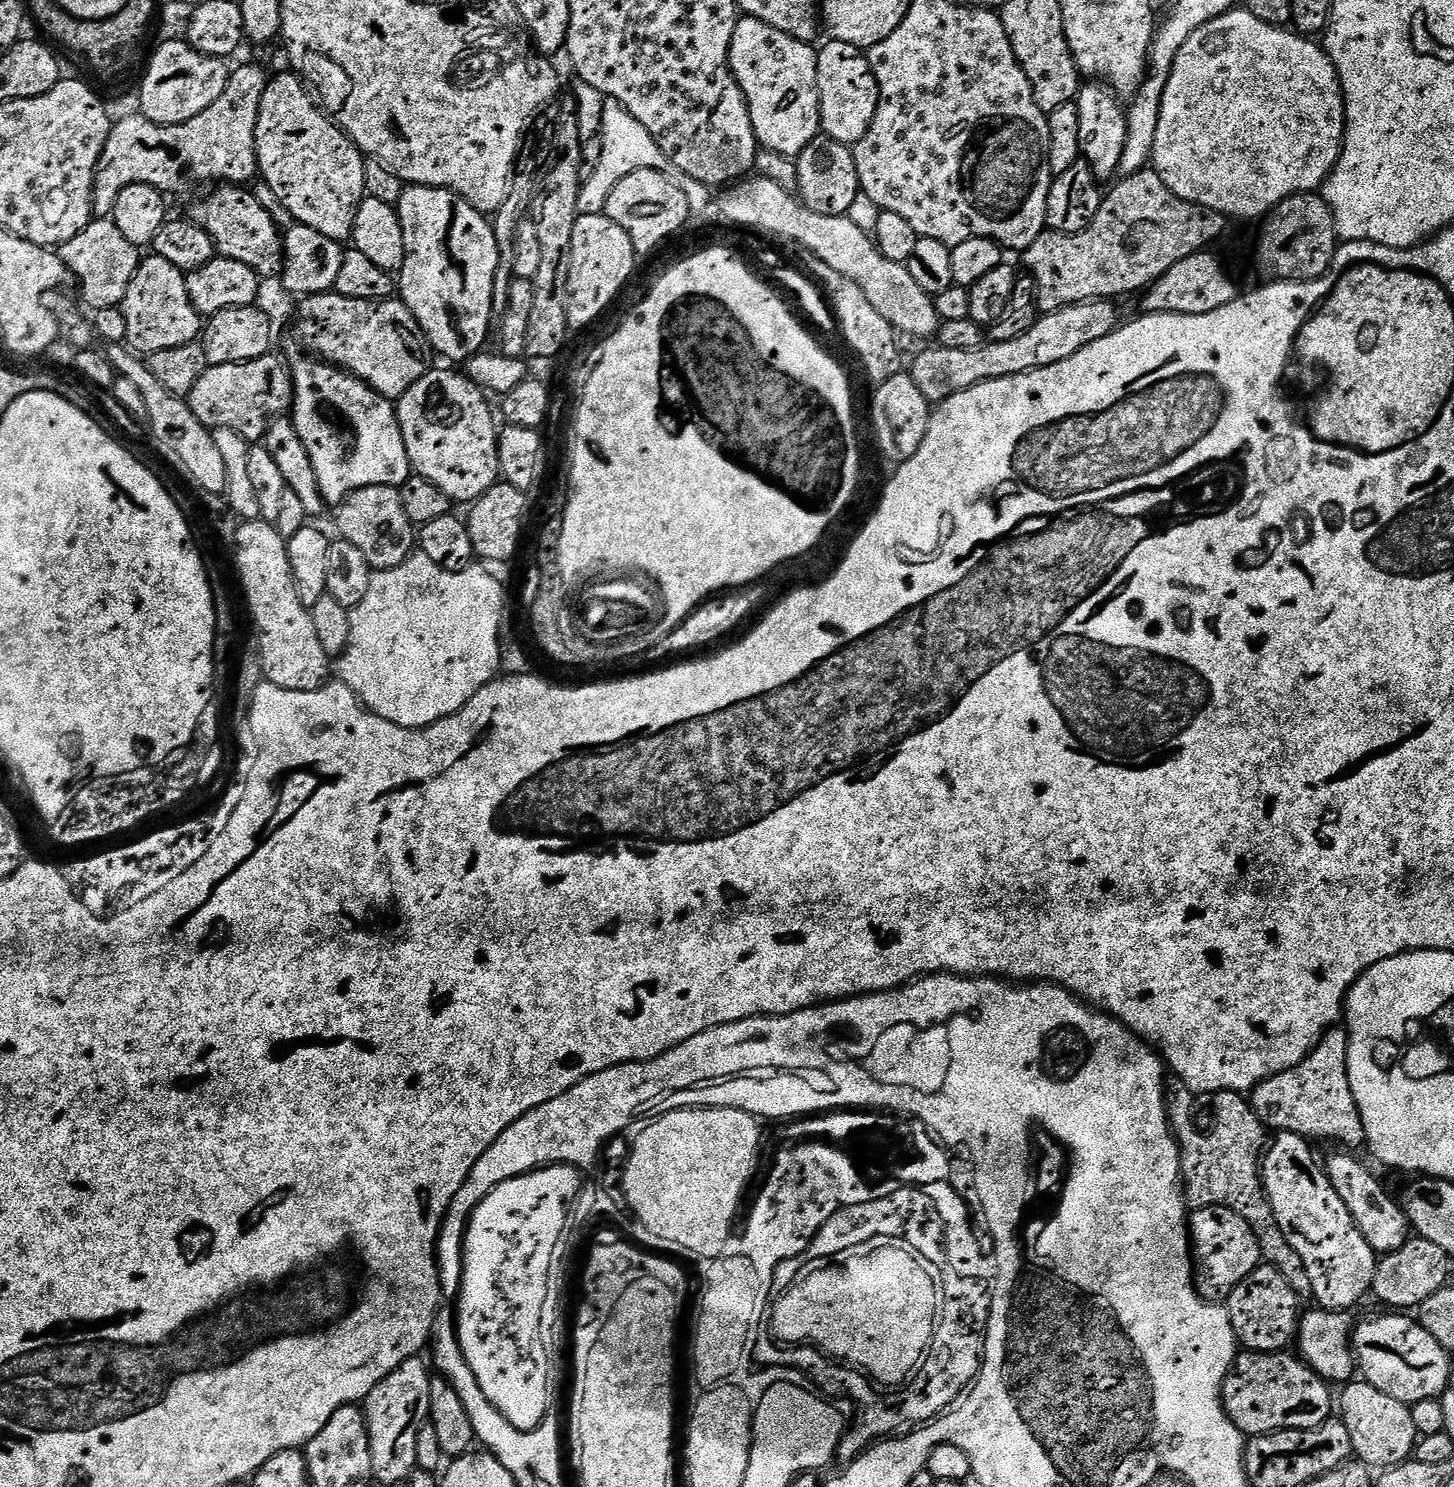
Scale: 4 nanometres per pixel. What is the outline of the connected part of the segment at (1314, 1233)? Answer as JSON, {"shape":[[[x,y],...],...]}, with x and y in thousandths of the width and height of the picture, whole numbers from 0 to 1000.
{"shape":[[[878,761],[876,765],[878,767],[871,770],[867,784],[867,796],[869,798],[869,804],[873,808],[882,830],[884,830],[884,835],[890,838],[893,846],[895,846],[895,851],[898,851],[898,857],[901,857],[904,876],[911,881],[930,881],[938,871],[942,871],[947,843],[944,841],[939,833],[937,833],[931,819],[928,819],[928,814],[926,814],[923,806],[920,806],[913,787],[909,785],[909,781],[908,783],[905,781],[905,777],[902,775],[903,770],[898,765],[889,761]]]}

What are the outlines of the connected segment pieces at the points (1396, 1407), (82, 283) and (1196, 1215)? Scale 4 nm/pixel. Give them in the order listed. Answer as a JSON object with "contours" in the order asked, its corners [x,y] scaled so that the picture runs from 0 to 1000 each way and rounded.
{"contours":[[[[927,929],[924,933],[924,937],[920,939],[920,952],[928,962],[932,981],[946,989],[959,987],[969,981],[975,968],[970,946],[937,929]]],[[[64,147],[51,160],[41,165],[40,171],[47,180],[47,186],[55,193],[56,200],[63,208],[85,205],[88,188],[98,174],[97,167],[84,158],[76,147]]],[[[837,811],[822,813],[818,818],[818,837],[819,839],[820,837],[823,839],[823,845],[825,847],[825,853],[823,855],[822,853],[821,855],[821,863],[825,871],[831,876],[844,875],[849,865],[851,865],[851,862],[856,861],[863,853],[867,852],[868,850],[865,833],[862,830],[862,827],[858,824],[857,819],[854,819],[854,816],[851,816],[848,812]]]]}

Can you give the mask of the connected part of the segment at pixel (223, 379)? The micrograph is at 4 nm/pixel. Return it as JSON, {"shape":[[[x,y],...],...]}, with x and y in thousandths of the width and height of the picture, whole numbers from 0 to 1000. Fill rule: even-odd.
{"shape":[[[185,238],[166,245],[145,245],[139,254],[133,257],[133,262],[131,262],[128,268],[131,276],[133,276],[133,281],[142,287],[164,289],[166,295],[179,297],[185,285],[200,275],[202,266],[199,245],[195,245],[190,238]]]}

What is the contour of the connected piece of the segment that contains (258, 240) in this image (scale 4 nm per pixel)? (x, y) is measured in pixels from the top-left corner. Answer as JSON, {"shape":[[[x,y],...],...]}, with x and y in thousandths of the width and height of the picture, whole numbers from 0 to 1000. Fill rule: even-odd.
{"shape":[[[155,124],[149,124],[148,126],[149,127],[140,136],[136,136],[131,139],[129,147],[144,157],[149,163],[149,171],[172,179],[180,187],[184,187],[189,184],[191,185],[195,181],[195,159],[186,144],[177,136],[173,127],[166,124]]]}

